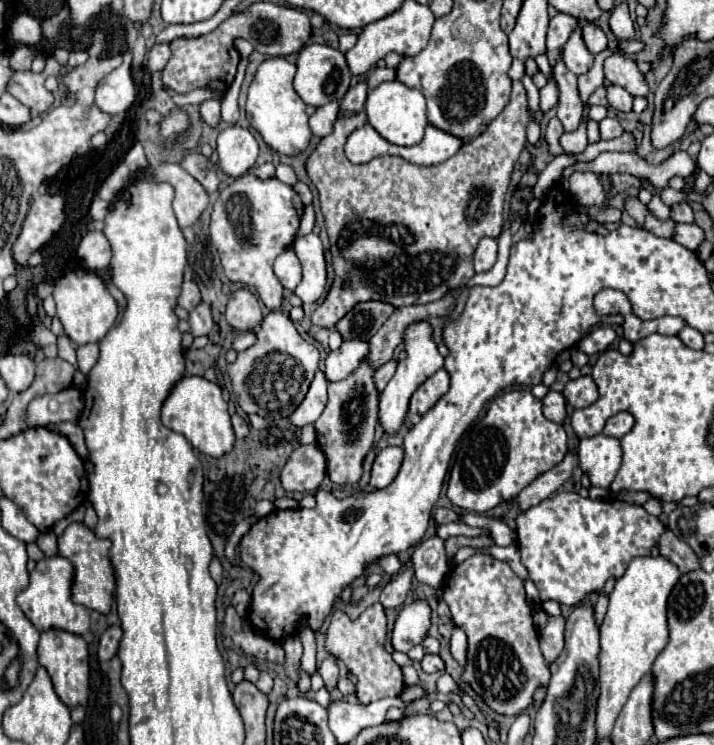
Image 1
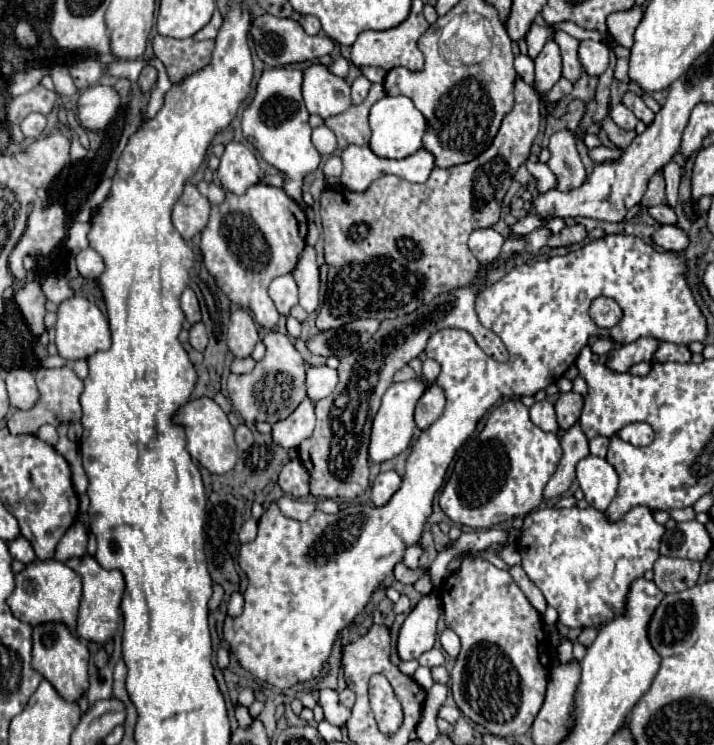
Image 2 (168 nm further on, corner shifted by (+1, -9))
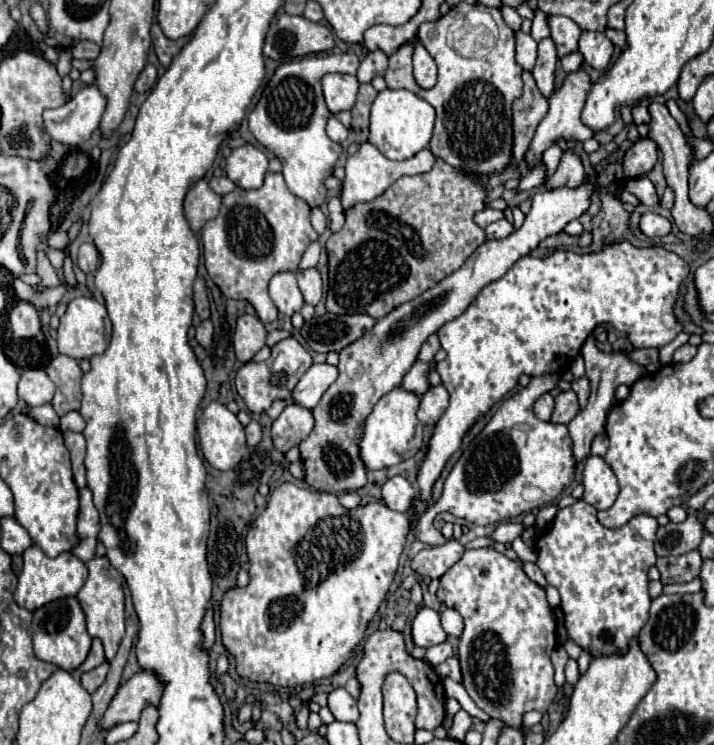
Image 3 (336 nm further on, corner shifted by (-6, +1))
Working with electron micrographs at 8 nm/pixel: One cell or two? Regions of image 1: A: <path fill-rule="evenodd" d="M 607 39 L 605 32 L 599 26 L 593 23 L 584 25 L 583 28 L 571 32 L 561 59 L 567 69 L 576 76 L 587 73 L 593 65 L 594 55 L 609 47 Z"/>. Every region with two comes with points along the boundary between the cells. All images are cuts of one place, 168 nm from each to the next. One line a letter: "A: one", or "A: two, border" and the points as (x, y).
A: two, border (582, 28), (582, 41), (593, 56)

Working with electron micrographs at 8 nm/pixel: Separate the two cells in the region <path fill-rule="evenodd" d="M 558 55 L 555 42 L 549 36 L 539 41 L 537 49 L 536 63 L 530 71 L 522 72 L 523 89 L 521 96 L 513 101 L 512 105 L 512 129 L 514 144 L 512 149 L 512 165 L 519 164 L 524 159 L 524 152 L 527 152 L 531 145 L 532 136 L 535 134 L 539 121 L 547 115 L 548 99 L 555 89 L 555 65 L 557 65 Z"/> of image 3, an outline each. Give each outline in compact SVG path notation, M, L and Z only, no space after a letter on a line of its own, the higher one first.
M549 36L539 41L537 49L536 63L530 70L535 79L536 88L545 99L549 99L555 89L555 65L557 65L558 55L555 42Z
M530 71L522 72L522 81L521 96L516 98L512 105L513 167L524 159L524 152L527 152L531 145L539 121L543 120L548 111L548 99L536 88L535 79Z

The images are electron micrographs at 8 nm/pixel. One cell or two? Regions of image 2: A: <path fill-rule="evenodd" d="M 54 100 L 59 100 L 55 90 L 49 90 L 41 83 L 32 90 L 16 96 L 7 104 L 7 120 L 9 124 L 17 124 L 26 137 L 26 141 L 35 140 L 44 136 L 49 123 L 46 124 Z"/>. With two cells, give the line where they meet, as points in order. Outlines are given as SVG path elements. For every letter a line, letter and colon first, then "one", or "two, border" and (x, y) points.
A: two, border (47, 116), (42, 113), (31, 112), (19, 124)

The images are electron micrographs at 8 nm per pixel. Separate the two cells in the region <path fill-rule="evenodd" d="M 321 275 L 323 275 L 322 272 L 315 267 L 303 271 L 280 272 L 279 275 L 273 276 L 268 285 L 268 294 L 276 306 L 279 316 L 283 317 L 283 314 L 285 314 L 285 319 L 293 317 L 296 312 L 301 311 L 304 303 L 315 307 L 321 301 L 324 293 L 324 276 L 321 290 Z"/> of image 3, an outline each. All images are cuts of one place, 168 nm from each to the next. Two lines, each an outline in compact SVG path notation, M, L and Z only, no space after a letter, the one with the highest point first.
M317 267L296 271L299 290L303 294L304 303L310 304L312 307L315 307L321 301L324 293L324 276L321 290L321 275L323 274L318 271Z
M280 272L268 285L268 294L273 300L279 316L293 317L304 306L304 297L299 290L296 272Z

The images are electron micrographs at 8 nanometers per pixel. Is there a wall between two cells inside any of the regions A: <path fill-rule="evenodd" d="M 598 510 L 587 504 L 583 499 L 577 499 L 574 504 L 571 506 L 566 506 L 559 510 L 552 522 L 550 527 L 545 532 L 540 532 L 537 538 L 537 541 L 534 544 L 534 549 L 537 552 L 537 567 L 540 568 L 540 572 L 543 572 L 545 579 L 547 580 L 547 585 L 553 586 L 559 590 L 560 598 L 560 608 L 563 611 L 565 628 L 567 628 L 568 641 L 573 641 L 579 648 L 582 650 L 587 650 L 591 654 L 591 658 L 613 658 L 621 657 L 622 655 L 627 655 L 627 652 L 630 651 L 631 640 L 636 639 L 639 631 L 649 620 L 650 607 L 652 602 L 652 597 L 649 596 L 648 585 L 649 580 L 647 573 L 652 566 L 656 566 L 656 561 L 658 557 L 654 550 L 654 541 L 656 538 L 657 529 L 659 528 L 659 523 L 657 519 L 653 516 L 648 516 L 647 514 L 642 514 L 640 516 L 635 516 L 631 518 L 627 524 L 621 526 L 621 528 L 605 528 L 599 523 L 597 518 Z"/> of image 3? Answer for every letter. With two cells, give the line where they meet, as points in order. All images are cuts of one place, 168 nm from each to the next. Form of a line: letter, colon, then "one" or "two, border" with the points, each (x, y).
A: one

